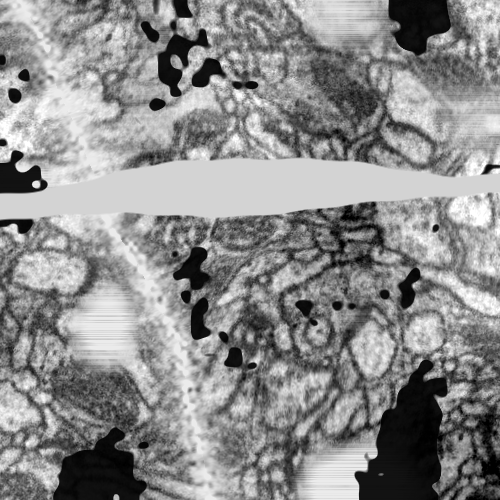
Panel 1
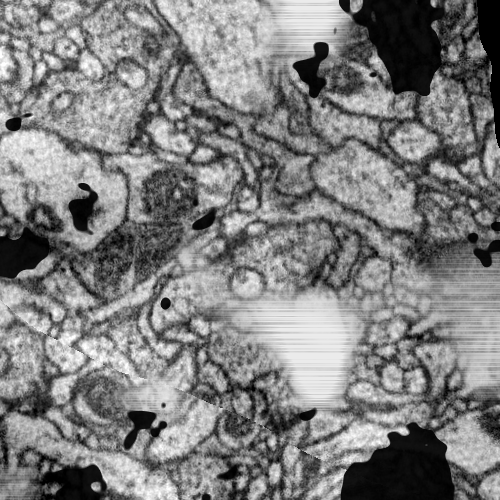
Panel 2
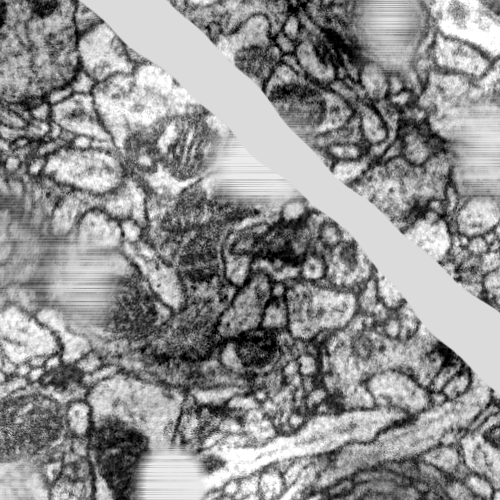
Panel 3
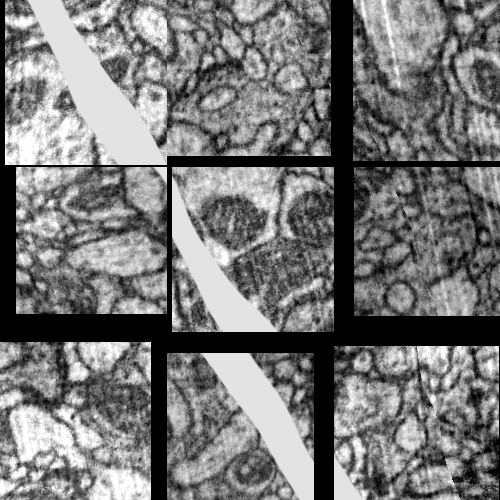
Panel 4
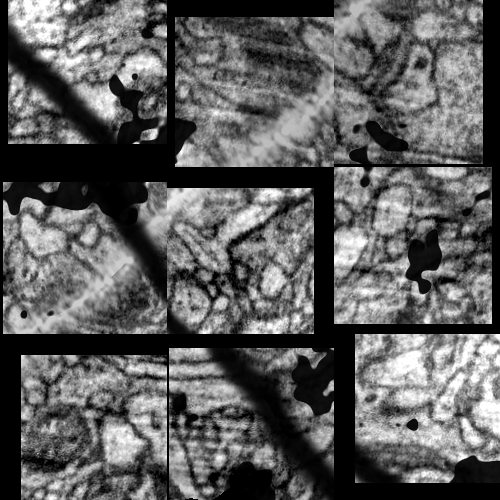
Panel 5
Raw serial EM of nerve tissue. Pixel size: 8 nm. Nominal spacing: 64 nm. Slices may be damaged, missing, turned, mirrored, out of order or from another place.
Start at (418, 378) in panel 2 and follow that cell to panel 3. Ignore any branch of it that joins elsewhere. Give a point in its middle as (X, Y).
(456, 387)

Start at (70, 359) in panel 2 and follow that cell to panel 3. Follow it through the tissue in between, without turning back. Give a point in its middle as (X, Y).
(94, 230)

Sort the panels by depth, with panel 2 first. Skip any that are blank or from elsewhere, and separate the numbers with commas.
2, 4, 3, 1, 5

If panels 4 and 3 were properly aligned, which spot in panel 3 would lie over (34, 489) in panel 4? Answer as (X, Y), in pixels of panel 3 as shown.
(27, 393)

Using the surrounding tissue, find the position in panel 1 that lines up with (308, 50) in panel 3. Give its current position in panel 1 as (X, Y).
(255, 120)

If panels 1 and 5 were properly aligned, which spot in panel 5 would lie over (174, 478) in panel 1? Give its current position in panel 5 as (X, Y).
(195, 360)

